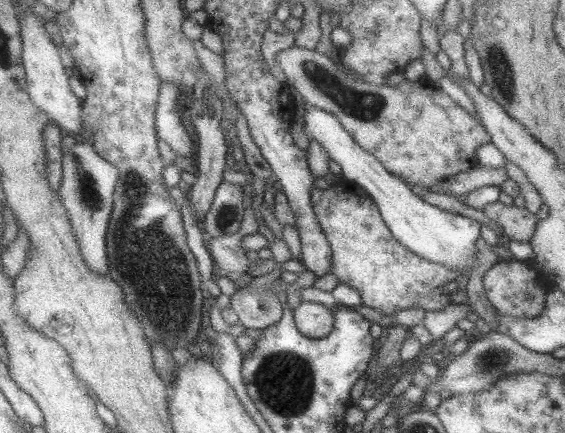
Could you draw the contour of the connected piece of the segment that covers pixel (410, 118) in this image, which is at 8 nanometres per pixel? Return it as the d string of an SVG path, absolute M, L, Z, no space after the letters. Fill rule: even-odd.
M293 44L285 50L276 52L274 56L276 65L287 78L286 84L295 88L308 107L332 112L336 120L340 122L340 126L352 136L360 148L371 153L385 171L410 187L417 185L429 189L445 178L468 170L475 164L476 147L490 142L490 136L484 130L478 116L470 116L466 110L454 103L449 95L446 95L425 76L416 81L405 79L395 86L366 84L362 80L347 77L346 73L340 71L328 56L313 49Z

